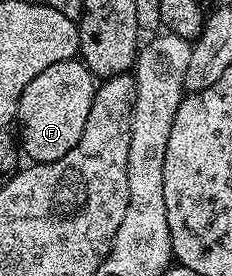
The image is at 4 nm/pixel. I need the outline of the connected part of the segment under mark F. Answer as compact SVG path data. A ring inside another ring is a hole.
M78 59L50 65L26 85L19 99L17 120L22 125L19 131L20 147L27 160L32 163L56 161L78 143L85 129L90 105L93 104L95 88L95 76Z

